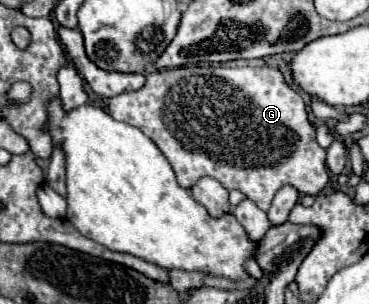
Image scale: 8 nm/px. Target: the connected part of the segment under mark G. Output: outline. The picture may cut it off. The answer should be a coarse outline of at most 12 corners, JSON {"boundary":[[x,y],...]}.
{"boundary":[[262,58],[108,101],[178,183],[262,211],[328,185],[302,97]]}

